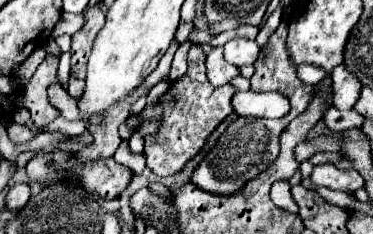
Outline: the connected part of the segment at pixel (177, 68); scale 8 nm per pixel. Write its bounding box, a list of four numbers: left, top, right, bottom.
[169,38,191,82]

